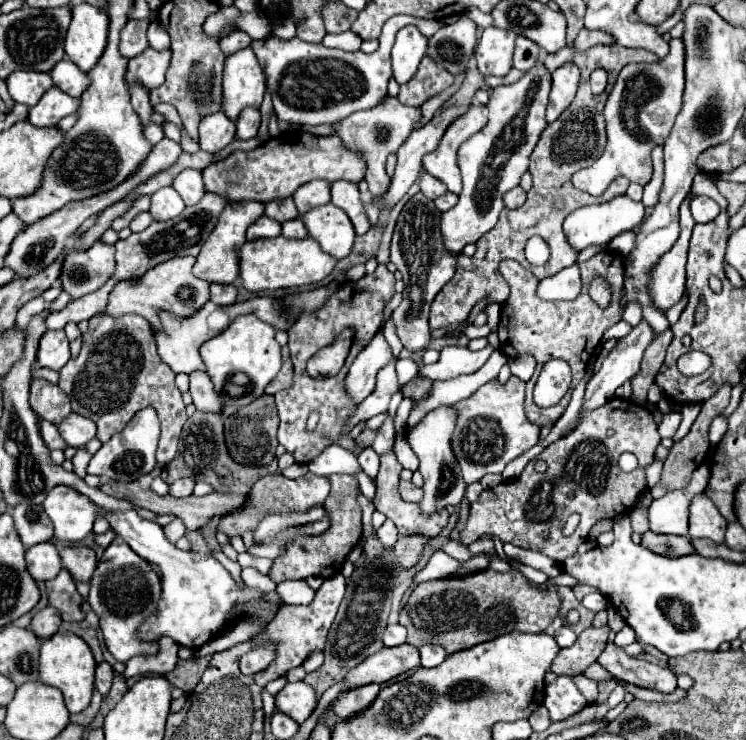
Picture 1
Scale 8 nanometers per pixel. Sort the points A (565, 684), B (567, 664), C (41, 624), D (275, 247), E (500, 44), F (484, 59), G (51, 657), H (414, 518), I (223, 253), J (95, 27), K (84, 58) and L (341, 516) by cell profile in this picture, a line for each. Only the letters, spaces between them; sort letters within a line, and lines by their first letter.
A
B
C
D
E F
G
H
I
J K
L

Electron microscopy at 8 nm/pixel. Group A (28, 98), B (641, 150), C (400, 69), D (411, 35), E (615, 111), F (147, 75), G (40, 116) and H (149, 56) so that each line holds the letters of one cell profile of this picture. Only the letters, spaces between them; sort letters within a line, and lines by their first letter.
A
B E
C D
F H
G

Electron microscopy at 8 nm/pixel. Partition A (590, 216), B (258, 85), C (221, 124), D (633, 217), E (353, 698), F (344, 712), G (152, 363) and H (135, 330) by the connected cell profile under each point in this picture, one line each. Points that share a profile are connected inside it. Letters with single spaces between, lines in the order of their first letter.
A D
B
C
E F
G H

